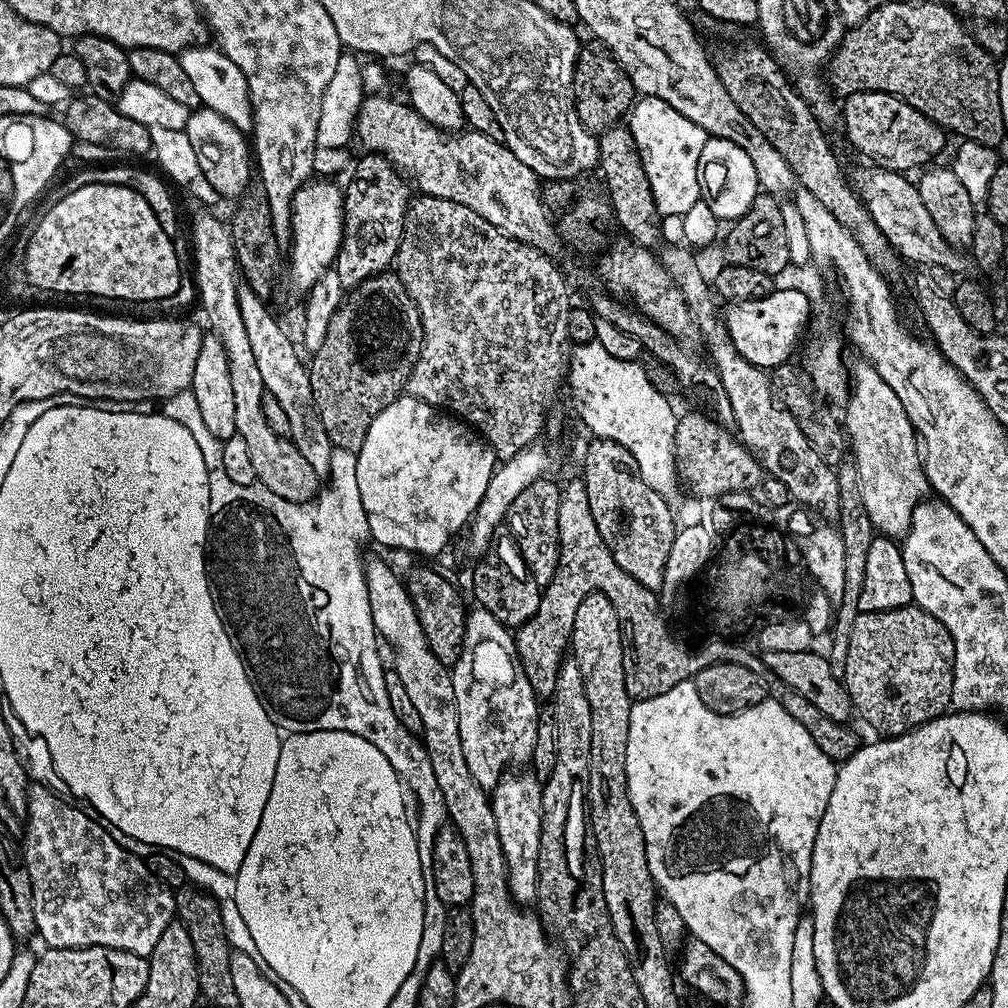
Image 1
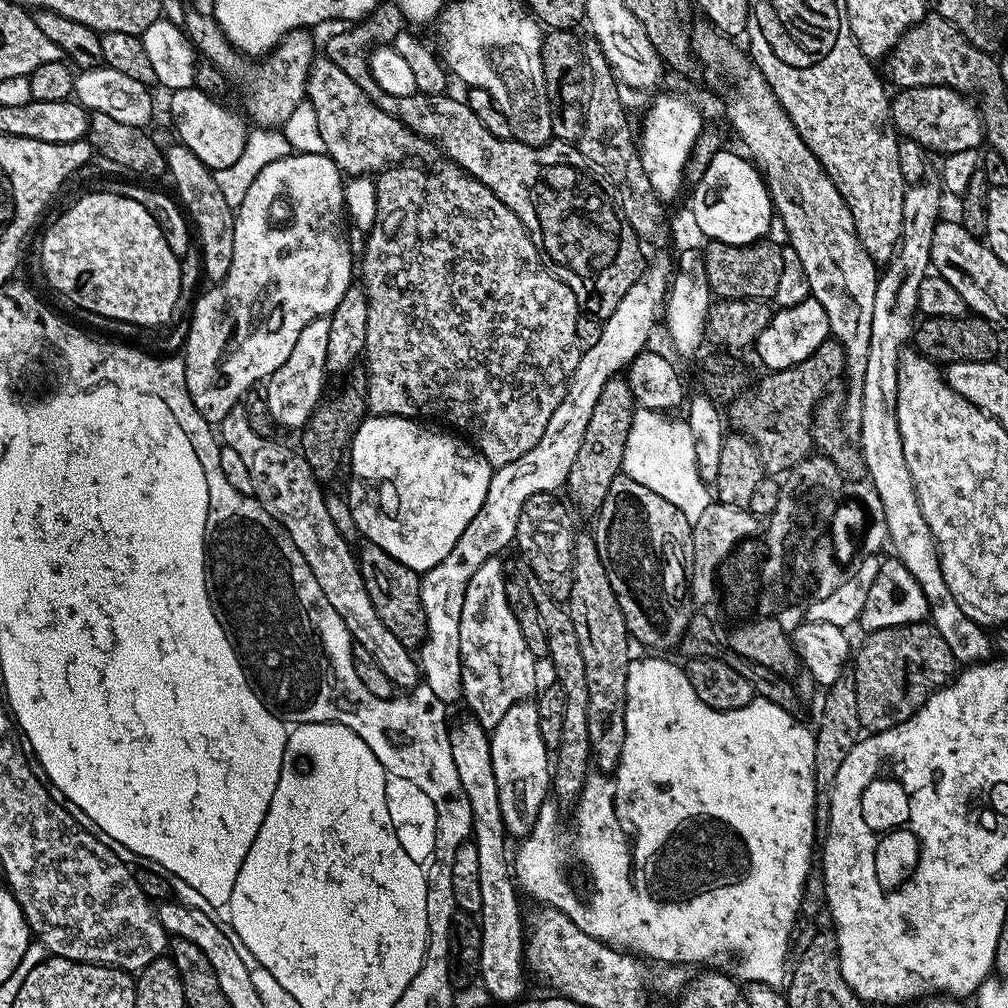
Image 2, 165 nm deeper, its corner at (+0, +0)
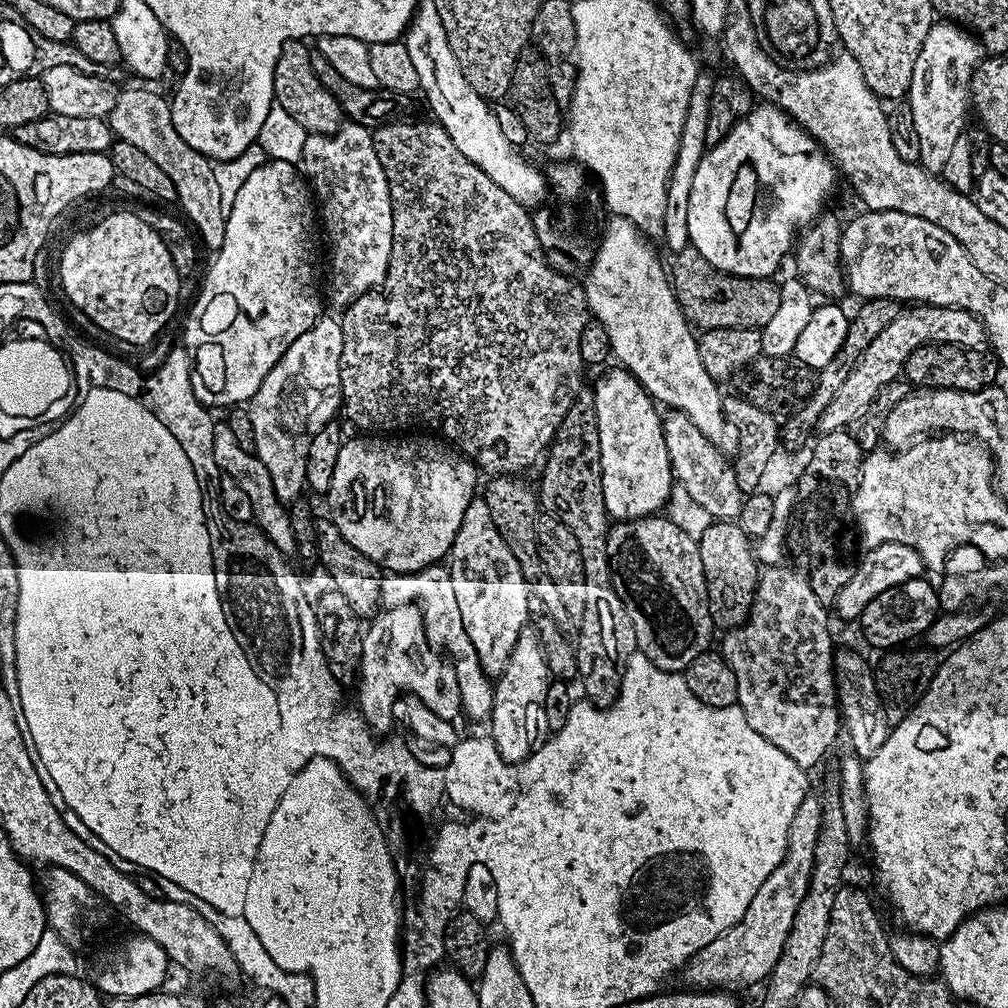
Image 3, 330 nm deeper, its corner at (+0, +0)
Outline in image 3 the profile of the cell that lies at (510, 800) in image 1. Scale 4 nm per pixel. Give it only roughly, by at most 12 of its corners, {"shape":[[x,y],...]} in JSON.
{"shape":[[525,626],[492,693],[490,738],[526,759],[549,735],[540,638]]}

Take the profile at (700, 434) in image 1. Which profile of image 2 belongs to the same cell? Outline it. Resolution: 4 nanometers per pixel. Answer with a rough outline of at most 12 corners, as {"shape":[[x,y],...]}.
{"shape":[[826,339],[810,358],[768,372],[727,405],[765,473],[813,451],[813,417],[845,375]]}

